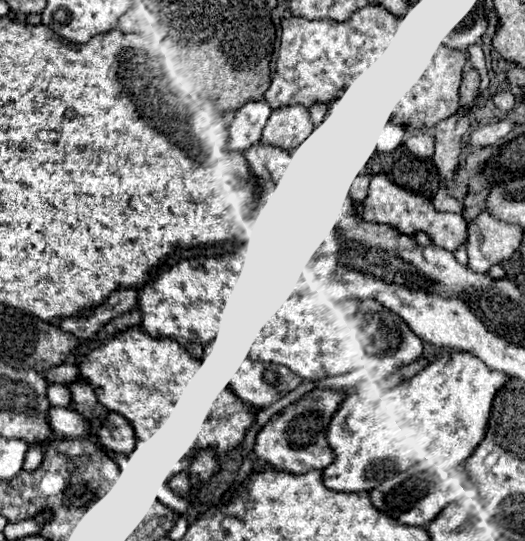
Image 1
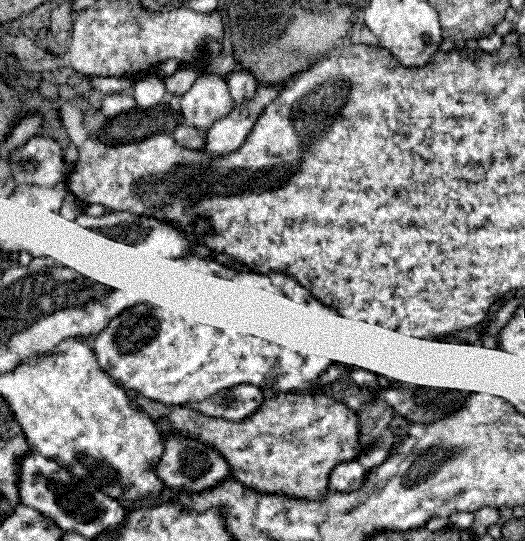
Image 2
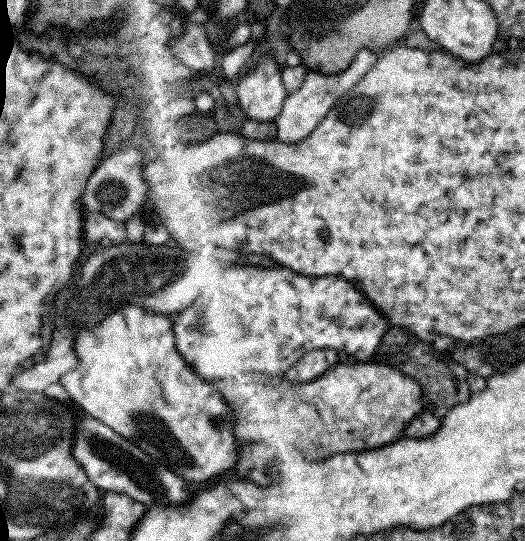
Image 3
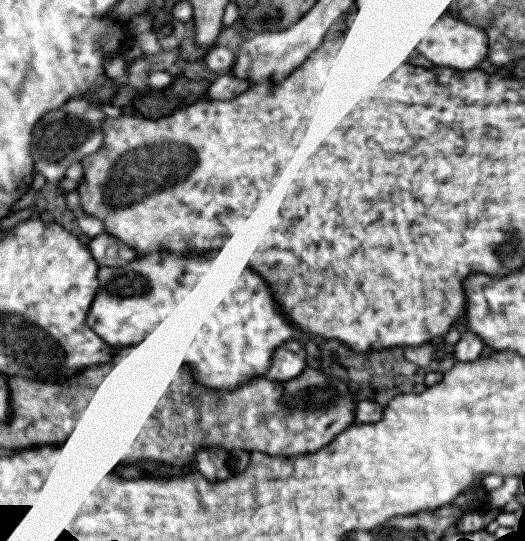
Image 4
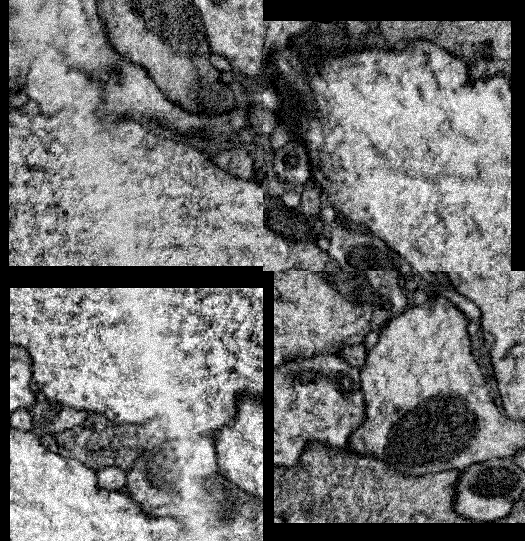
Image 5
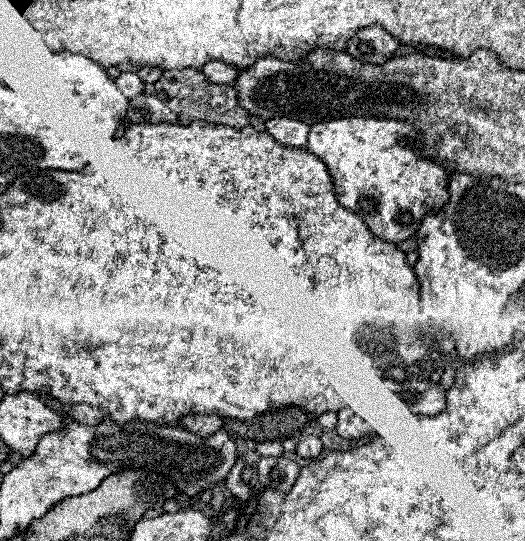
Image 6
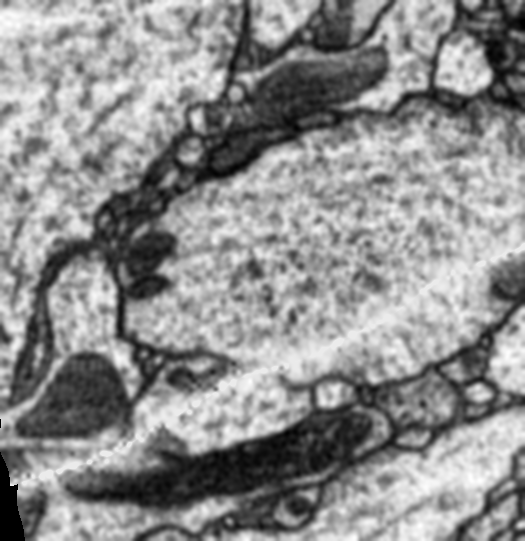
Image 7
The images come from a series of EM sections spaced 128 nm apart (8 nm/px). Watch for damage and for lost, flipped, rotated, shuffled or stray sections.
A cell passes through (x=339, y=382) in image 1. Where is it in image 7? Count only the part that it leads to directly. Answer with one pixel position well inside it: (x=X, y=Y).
(x=332, y=394)

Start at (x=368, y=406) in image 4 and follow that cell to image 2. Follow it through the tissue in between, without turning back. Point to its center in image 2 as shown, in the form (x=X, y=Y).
(x=348, y=477)

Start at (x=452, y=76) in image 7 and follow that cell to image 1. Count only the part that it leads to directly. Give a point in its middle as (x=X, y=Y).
(x=80, y=5)

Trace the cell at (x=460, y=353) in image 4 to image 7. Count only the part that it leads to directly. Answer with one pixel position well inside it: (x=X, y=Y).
(x=478, y=392)

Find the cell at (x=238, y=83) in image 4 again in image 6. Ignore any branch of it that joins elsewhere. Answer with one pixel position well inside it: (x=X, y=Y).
(x=206, y=425)

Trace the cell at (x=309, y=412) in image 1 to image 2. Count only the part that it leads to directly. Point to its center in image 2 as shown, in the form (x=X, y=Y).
(x=190, y=465)

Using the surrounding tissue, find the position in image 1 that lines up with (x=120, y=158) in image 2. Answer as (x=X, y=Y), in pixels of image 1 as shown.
(x=412, y=197)

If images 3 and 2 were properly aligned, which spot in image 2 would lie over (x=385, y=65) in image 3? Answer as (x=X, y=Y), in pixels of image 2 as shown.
(x=331, y=65)

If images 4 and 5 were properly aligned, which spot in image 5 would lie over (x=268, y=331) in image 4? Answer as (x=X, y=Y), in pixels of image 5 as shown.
(x=218, y=426)

